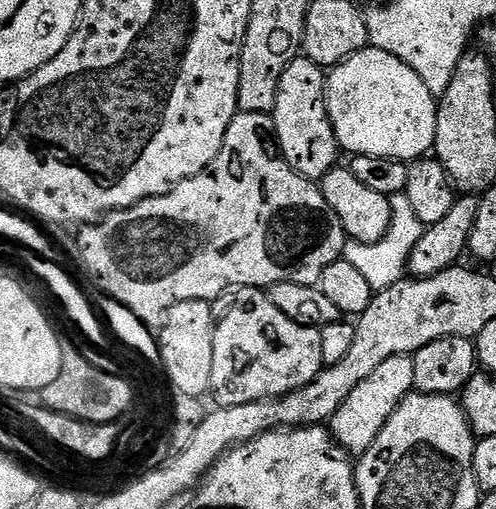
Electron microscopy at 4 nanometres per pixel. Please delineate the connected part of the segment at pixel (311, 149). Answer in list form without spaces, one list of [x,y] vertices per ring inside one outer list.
[[[303,54],[297,56],[294,62],[290,62],[290,66],[286,66],[286,74],[282,74],[278,82],[278,98],[270,115],[276,127],[274,139],[280,145],[280,154],[298,174],[318,182],[331,168],[337,167],[336,155],[341,155],[342,149],[340,143],[336,141],[334,126],[328,117],[325,69],[320,68]]]

